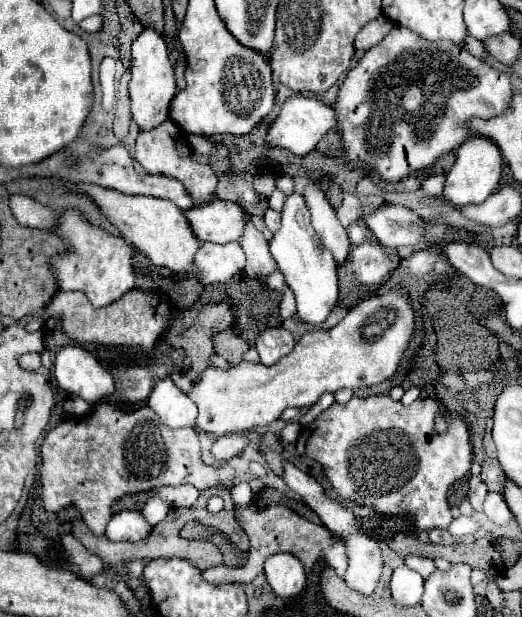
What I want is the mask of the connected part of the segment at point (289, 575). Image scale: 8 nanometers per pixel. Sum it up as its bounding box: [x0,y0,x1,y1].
[264,553,306,599]

